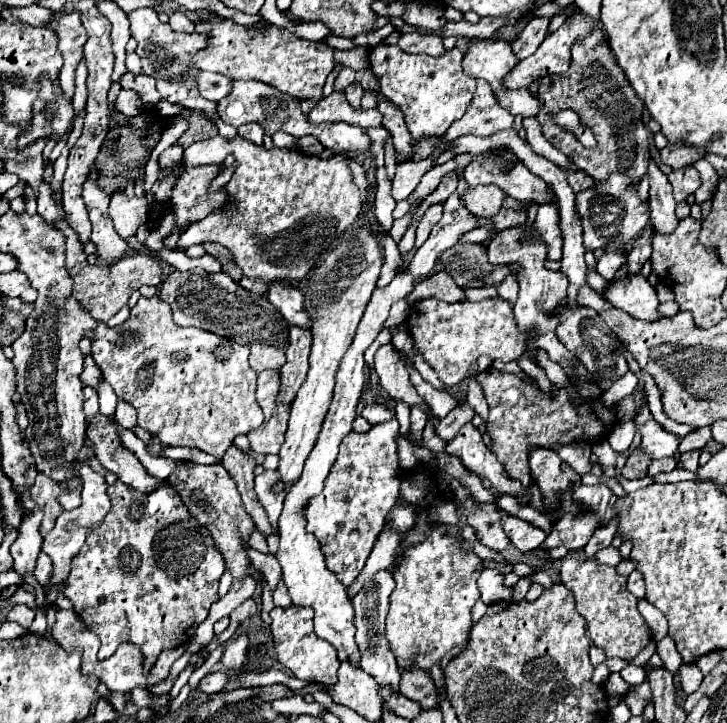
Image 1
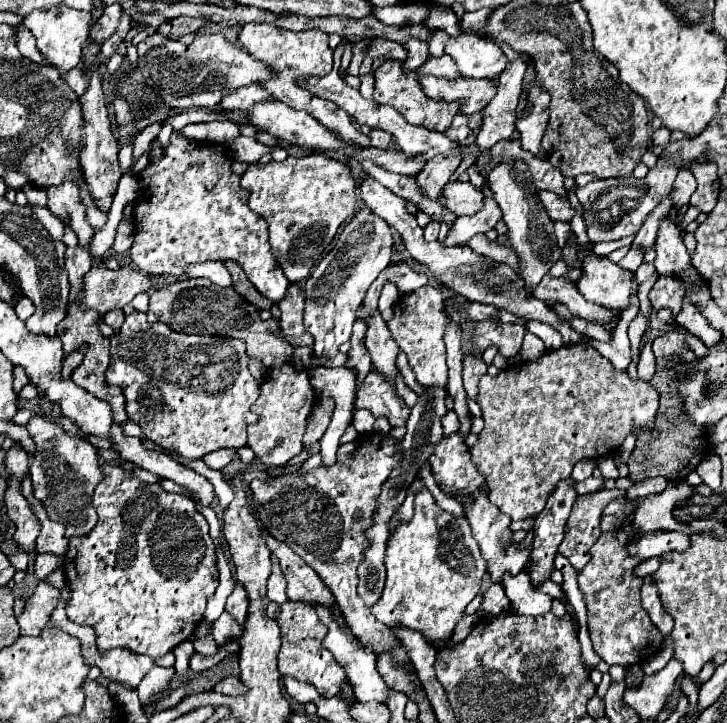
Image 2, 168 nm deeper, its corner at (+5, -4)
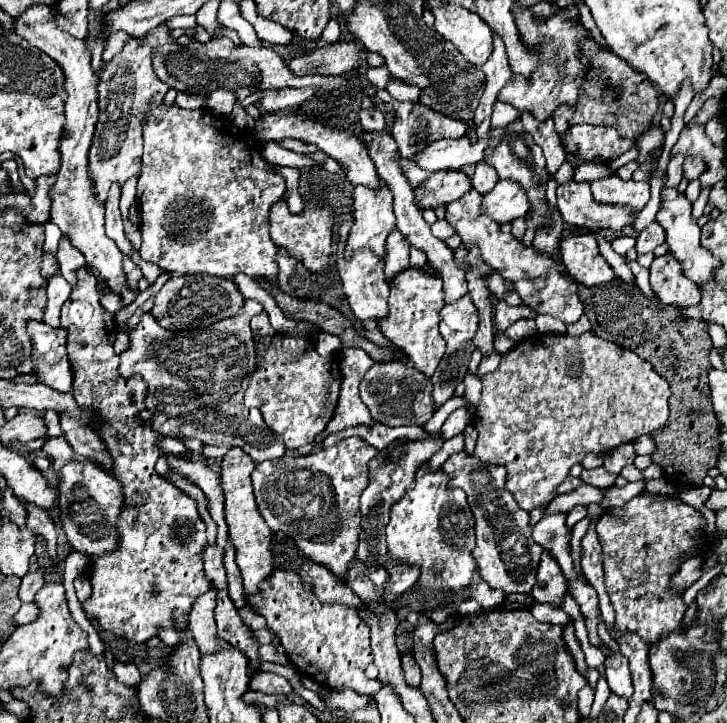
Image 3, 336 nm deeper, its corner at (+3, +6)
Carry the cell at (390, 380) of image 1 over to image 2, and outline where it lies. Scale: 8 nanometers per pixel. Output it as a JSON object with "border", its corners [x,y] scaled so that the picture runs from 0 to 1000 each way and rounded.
{"border":[[[495,426],[490,432],[492,443],[503,445],[503,481],[512,492],[512,506],[525,515],[536,528],[542,528],[545,523],[545,490],[547,490],[547,479],[542,473],[542,467],[536,465],[536,456],[531,451],[531,445],[523,437],[520,426],[512,429],[501,429]]]}

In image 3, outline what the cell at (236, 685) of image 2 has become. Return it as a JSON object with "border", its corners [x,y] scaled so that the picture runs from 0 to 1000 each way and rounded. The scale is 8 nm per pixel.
{"border":[[[347,929],[344,932],[344,954],[363,957],[363,960],[399,960],[402,949],[393,938],[374,932],[374,929]]]}

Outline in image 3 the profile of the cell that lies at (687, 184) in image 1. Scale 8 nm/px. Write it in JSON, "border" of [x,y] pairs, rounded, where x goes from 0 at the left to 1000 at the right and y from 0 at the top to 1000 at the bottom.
{"border":[[[946,216],[946,219],[941,221],[941,246],[944,246],[946,252],[957,249],[957,246],[966,241],[966,235],[968,235],[968,224],[966,224],[966,219]]]}

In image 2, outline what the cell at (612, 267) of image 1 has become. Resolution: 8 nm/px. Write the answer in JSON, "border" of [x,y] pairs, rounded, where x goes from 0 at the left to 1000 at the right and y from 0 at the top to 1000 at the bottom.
{"border":[[[869,337],[867,340],[867,349],[853,360],[853,371],[858,371],[858,373],[864,373],[864,376],[875,376],[875,371],[883,365],[883,360],[886,360],[886,346],[883,343],[878,343],[875,346],[875,340]]]}

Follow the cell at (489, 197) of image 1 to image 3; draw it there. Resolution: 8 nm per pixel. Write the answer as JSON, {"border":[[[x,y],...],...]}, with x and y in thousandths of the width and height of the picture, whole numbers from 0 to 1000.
{"border":[[[605,235],[572,263],[575,288],[602,288],[613,279],[624,279],[649,263],[649,246],[635,235]]]}

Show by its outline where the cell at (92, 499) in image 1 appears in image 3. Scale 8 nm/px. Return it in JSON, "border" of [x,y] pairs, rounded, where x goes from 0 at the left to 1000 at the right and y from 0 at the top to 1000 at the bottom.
{"border":[[[39,833],[39,835],[30,835],[30,838],[28,838],[28,844],[25,844],[25,849],[19,852],[19,858],[22,858],[25,866],[30,866],[30,863],[47,860],[52,852],[55,852],[52,835],[50,835],[50,833]]]}

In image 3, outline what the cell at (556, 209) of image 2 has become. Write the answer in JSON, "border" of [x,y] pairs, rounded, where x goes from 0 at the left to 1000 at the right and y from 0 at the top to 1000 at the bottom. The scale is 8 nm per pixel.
{"border":[[[779,252],[768,257],[768,282],[776,307],[792,315],[839,315],[853,318],[861,310],[869,310],[875,296],[861,285],[834,285],[817,279],[812,271],[809,252]]]}

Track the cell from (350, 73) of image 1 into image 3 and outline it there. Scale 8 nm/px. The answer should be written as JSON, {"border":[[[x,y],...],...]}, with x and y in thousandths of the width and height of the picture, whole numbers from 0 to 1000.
{"border":[[[517,122],[517,124],[514,124],[514,136],[517,136],[517,138],[523,136],[523,138],[536,141],[536,144],[542,147],[542,152],[545,152],[545,166],[542,166],[542,172],[539,172],[539,188],[542,188],[542,194],[545,194],[545,199],[547,199],[547,207],[550,207],[553,216],[561,219],[561,221],[567,221],[569,210],[580,207],[583,199],[591,199],[591,196],[597,196],[600,191],[635,191],[635,188],[641,185],[641,180],[644,180],[644,172],[641,172],[638,166],[624,166],[624,163],[608,160],[605,155],[597,155],[597,152],[591,152],[591,149],[586,149],[586,147],[578,147],[578,144],[547,141],[547,138],[542,138],[531,124]]]}

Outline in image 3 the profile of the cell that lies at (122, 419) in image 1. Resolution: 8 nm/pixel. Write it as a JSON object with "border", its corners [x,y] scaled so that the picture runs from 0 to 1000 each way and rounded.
{"border":[[[217,603],[217,614],[220,614],[220,625],[223,628],[242,628],[242,631],[253,631],[259,625],[259,620],[242,609],[242,606],[231,606],[231,603]]]}

